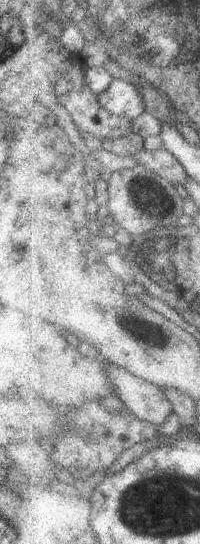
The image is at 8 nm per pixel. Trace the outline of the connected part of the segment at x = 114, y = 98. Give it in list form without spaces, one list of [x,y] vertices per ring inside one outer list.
[[[115,78],[112,85],[103,91],[100,97],[108,111],[132,120],[147,111],[146,101],[138,91],[138,87],[123,78]]]

